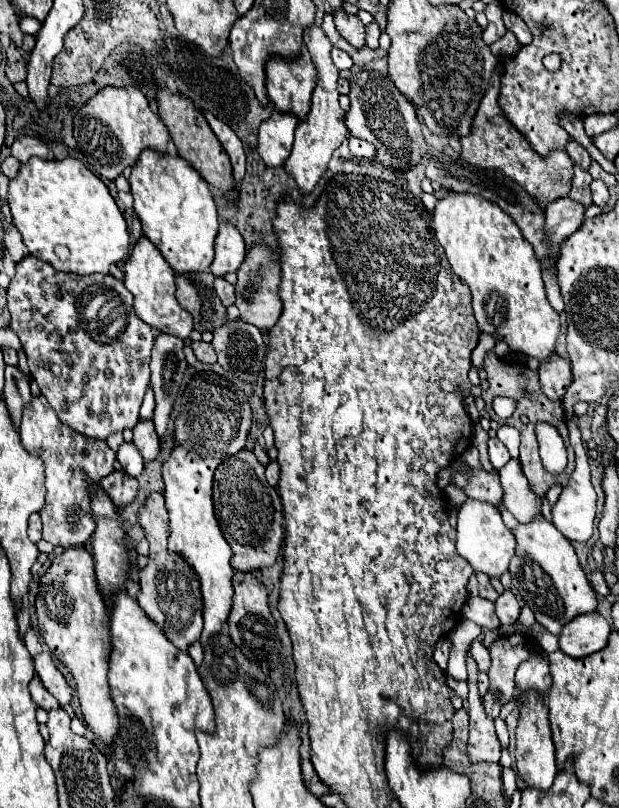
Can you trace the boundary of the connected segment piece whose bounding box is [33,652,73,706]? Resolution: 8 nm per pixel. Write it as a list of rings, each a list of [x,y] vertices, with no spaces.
[[[41,652],[41,654],[35,654],[33,656],[33,666],[35,666],[35,672],[37,676],[41,678],[41,684],[57,698],[57,702],[61,706],[69,704],[71,702],[71,686],[65,682],[63,674],[59,672],[59,668],[55,666],[53,662],[53,656],[49,652]]]

